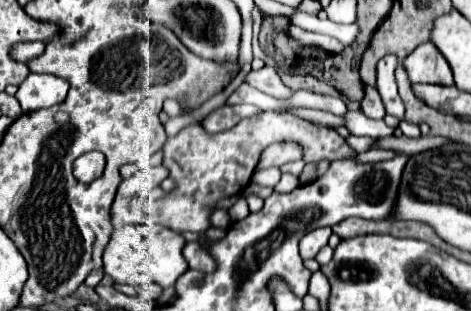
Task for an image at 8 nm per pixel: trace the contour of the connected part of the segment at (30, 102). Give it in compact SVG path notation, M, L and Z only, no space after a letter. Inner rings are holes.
M28 74L28 78L18 86L16 98L22 112L34 112L60 104L66 98L68 88L70 84L54 74Z

